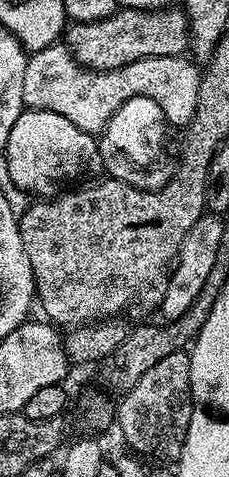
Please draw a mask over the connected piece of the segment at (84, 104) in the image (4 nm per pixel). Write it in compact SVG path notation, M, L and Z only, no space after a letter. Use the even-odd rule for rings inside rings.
M56 41L45 49L27 55L25 86L21 89L23 105L33 111L61 113L61 117L69 117L77 129L99 133L109 117L113 117L113 113L125 105L125 101L133 97L149 97L149 101L157 101L168 124L177 123L183 127L197 109L201 71L194 65L190 58L183 55L166 55L145 57L112 71L90 71L76 61L66 42Z

